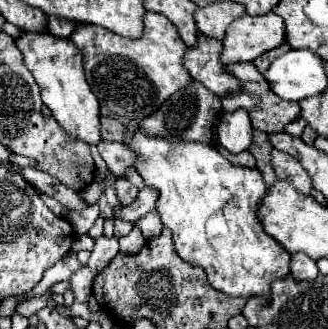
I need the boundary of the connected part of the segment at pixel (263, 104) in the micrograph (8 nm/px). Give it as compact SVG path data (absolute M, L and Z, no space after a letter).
M230 63L226 65L226 73L236 77L240 81L240 93L230 93L222 97L222 109L224 111L236 111L236 109L246 109L252 121L252 127L264 133L278 133L286 123L292 123L294 119L300 117L300 105L296 101L284 101L278 95L274 95L262 77L258 69L252 63Z

